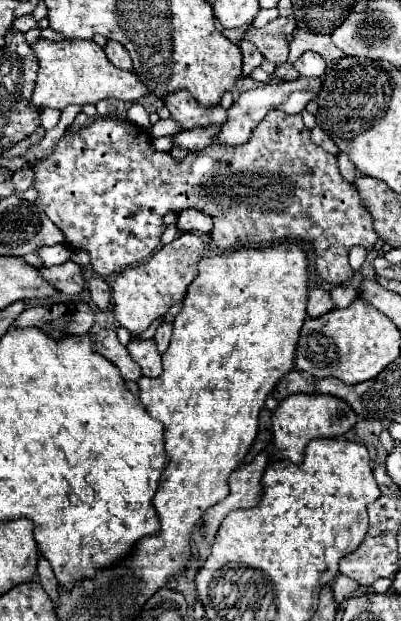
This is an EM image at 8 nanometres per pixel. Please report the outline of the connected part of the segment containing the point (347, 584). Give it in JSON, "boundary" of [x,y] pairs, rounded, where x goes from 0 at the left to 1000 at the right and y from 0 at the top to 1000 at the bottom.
{"boundary":[[[845,926],[845,929],[840,929],[840,936],[835,936],[835,942],[830,942],[835,968],[840,968],[840,971],[850,971],[850,968],[860,968],[860,965],[880,961],[880,952],[890,952],[890,945],[895,945],[895,942],[890,942],[880,932],[865,932],[865,929]]]}

